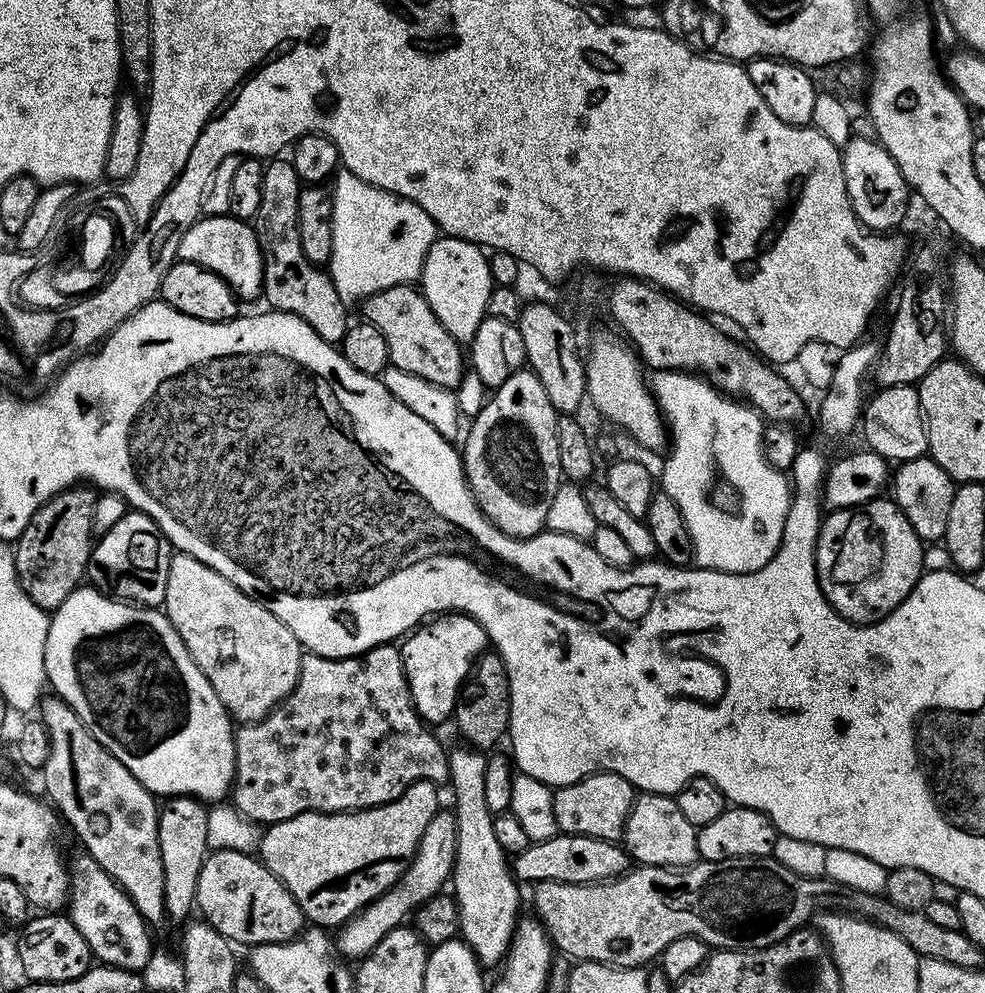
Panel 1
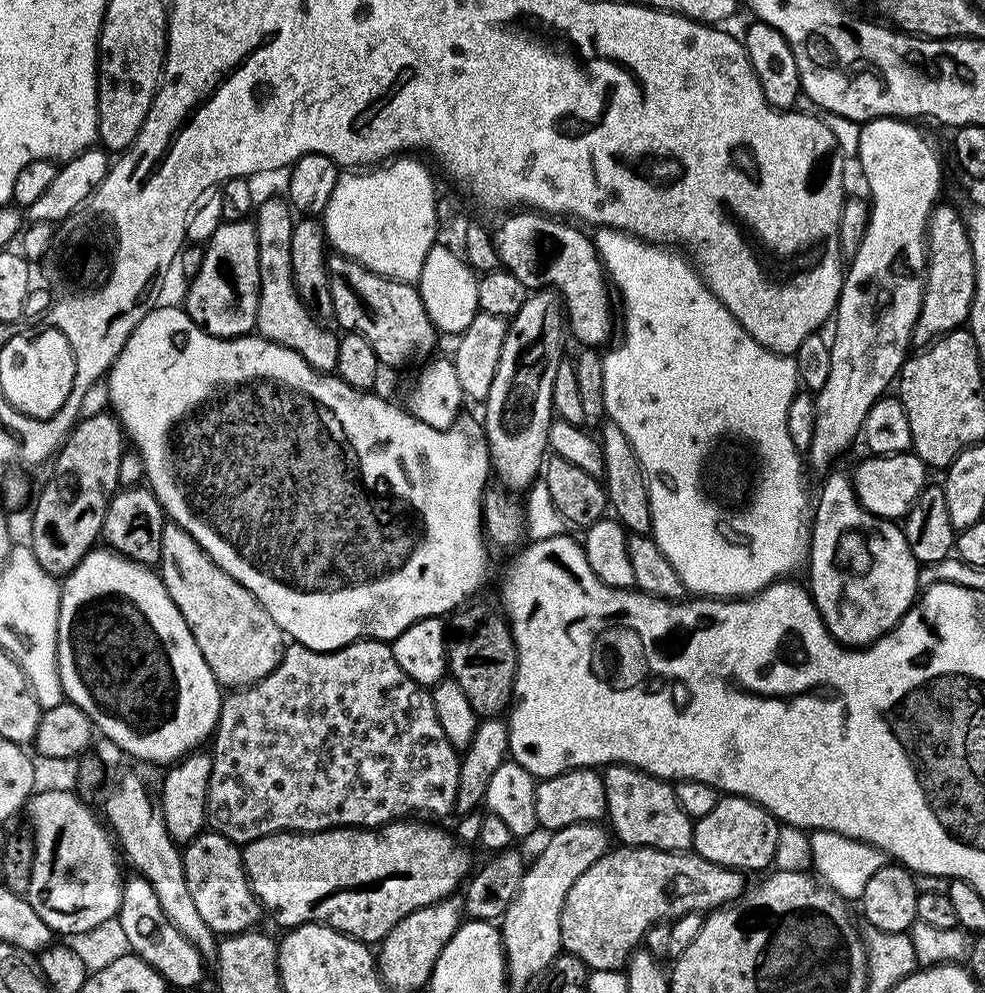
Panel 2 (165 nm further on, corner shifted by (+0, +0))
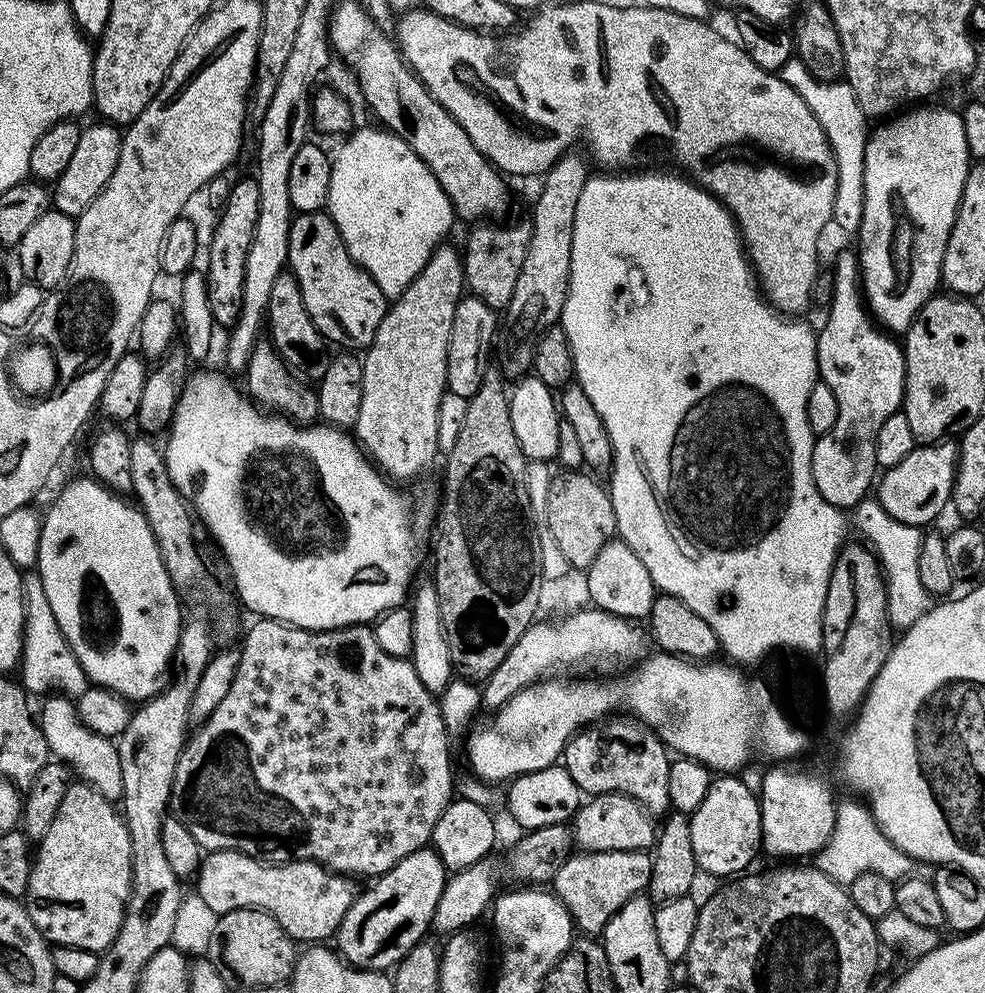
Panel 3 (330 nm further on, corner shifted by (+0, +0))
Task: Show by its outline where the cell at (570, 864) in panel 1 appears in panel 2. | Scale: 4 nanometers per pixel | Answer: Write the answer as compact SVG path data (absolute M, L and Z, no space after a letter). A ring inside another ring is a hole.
M419 819L393 820L392 823L383 824L380 828L331 828L325 832L275 832L243 845L244 870L254 894L260 899L261 909L267 915L269 912L281 924L281 929L291 930L300 924L325 924L328 928L353 936L355 940L363 940L369 946L376 946L386 934L390 934L390 930L394 930L394 926L398 926L398 922L402 922L402 918L406 918L406 914L437 904L440 900L447 900L457 891L456 887L460 883L461 887L469 879L474 868L474 863L472 864L471 858L468 857L469 849L451 831L448 833L446 829L435 828L432 824L419 824L416 820Z

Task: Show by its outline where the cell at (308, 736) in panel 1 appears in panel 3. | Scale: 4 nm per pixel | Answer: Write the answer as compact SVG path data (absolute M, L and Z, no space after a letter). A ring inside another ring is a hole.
M260 618L255 622L257 624L244 636L244 648L242 647L242 651L240 652L240 664L236 668L234 686L230 686L230 691L226 694L226 698L222 698L222 702L218 702L218 710L214 710L214 714L210 714L208 721L199 725L191 733L191 736L185 743L184 749L180 752L180 761L176 767L174 782L172 783L172 798L170 801L171 815L180 820L182 826L186 826L186 830L190 830L190 834L194 834L194 838L200 844L201 849L207 850L208 852L221 852L221 850L241 852L242 854L254 856L257 860L263 860L269 864L289 864L292 860L313 860L315 864L322 864L325 868L330 868L333 872L339 872L349 878L357 878L356 876L377 878L383 876L396 863L401 862L407 855L414 854L415 851L425 847L431 841L432 835L434 834L434 826L438 826L438 820L442 818L442 814L454 799L454 782L452 786L452 752L448 749L450 737L444 725L442 714L440 713L437 697L430 690L426 690L426 686L422 686L422 682L418 678L418 670L414 670L411 659L402 656L391 656L390 654L386 654L386 650L382 650L382 646L378 646L376 633L371 627L363 624L354 624L350 628L335 628L329 632L311 632L305 628L296 628L293 624L285 624L283 620Z

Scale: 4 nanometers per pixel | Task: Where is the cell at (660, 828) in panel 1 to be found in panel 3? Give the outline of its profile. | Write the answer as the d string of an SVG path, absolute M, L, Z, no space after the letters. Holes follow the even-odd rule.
M605 718L580 729L564 748L564 769L578 782L581 793L589 797L602 794L626 794L634 798L653 818L660 818L672 808L670 802L669 749L644 724L635 718Z

